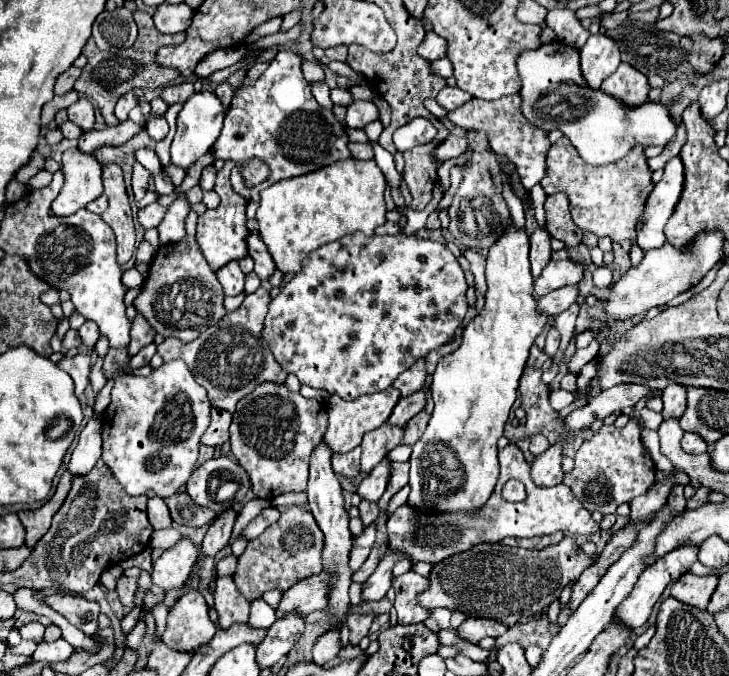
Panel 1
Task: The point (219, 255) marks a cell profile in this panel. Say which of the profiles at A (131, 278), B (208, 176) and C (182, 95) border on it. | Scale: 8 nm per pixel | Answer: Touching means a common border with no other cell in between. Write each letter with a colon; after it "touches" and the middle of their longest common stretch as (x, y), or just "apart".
A: apart
B: touches (215, 179)
C: apart

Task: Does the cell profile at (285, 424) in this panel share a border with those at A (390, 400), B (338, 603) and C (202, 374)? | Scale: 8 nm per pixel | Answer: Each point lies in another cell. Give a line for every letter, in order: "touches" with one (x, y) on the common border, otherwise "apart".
A: touches (327, 422)
B: touches (309, 465)
C: touches (254, 389)

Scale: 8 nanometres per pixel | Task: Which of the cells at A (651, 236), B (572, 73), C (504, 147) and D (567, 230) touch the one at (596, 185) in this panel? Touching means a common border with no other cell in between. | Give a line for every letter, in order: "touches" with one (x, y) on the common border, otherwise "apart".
A: touches (642, 213)
B: touches (596, 164)
C: touches (545, 162)
D: touches (570, 208)

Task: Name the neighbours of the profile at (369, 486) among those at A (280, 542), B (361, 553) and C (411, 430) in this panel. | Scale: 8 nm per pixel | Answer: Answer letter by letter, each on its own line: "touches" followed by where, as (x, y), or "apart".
A: apart
B: apart
C: apart

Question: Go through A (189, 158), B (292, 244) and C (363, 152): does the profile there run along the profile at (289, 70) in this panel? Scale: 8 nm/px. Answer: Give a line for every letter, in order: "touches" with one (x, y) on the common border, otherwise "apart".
A: touches (221, 129)
B: touches (301, 175)
C: touches (348, 149)

